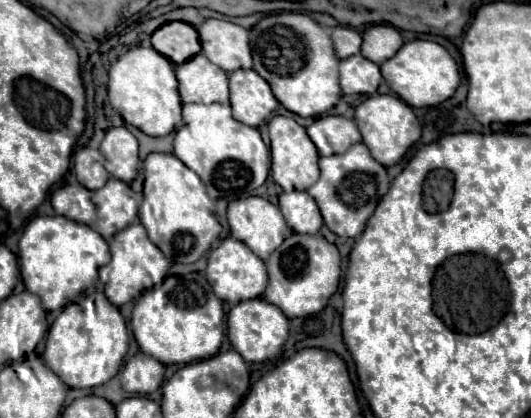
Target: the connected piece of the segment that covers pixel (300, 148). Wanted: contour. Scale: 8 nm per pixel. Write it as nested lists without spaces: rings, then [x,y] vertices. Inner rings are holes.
[[[273,117],[269,121],[269,137],[270,175],[275,183],[279,183],[285,193],[307,191],[307,187],[311,187],[311,183],[315,183],[315,179],[319,179],[319,165],[317,165],[319,153],[317,153],[317,147],[311,143],[309,135],[305,133],[305,129],[289,117]]]

